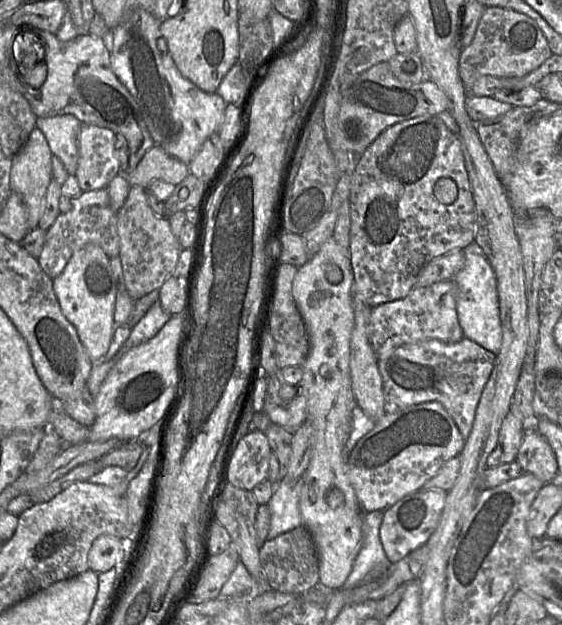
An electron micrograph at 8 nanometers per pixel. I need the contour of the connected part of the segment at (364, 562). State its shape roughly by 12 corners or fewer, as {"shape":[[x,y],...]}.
{"shape":[[381,510],[363,516],[363,541],[344,584],[354,588],[375,568],[389,569],[380,539]]}

